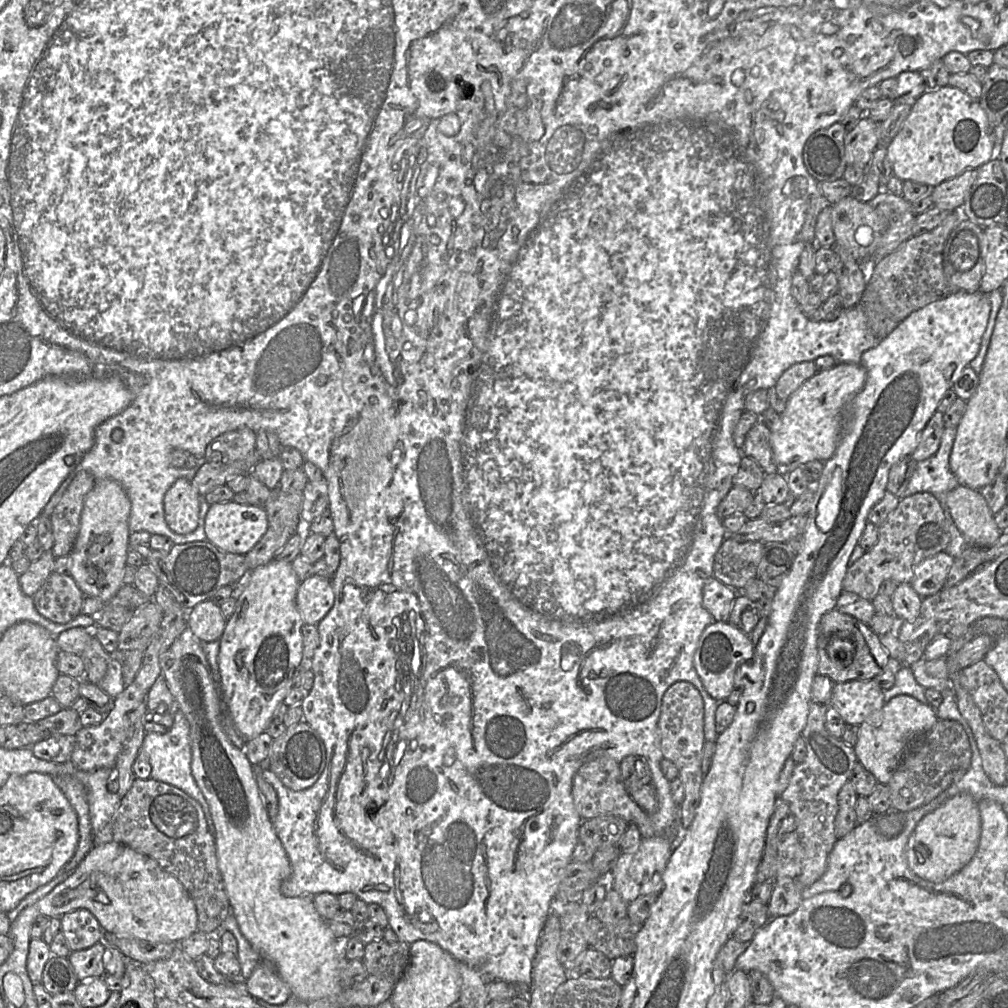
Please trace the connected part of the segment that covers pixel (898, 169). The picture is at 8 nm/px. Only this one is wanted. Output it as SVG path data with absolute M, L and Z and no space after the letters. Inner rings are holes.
M947 85L924 92L914 102L902 127L887 146L887 157L893 175L900 180L936 187L987 163L992 149L993 139L980 101Z

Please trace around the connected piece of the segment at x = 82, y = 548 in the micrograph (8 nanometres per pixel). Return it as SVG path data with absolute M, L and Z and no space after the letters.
M95 479L94 487L84 499L79 532L68 555L68 574L85 596L107 603L126 585L123 575L130 549L130 510L131 502L121 484L112 479Z

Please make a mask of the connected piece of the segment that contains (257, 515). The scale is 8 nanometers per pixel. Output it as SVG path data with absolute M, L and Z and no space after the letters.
M232 500L212 504L204 521L207 541L224 552L242 555L247 554L258 543L268 527L267 513L263 507L238 504Z

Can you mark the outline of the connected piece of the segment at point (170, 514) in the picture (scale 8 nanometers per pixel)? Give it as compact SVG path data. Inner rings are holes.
M179 478L164 496L164 517L170 530L189 534L198 525L200 494L187 478Z

